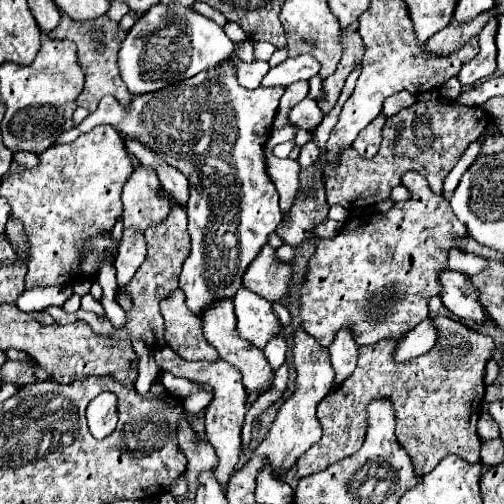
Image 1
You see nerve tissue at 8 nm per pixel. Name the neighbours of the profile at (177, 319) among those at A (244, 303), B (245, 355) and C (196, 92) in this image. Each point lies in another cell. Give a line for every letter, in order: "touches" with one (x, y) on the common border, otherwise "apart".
A: apart
B: touches (207, 340)
C: touches (187, 304)

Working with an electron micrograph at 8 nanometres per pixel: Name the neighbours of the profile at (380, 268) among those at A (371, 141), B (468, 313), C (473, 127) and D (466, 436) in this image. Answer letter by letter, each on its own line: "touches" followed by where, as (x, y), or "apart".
A: apart
B: touches (440, 281)
C: touches (423, 177)
D: touches (378, 341)

